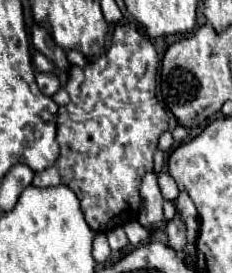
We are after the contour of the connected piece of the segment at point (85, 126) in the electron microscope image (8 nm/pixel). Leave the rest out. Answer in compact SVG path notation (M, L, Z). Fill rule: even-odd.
M119 24L119 26L115 26L115 30L113 30L111 46L109 46L109 50L107 50L105 54L101 54L97 60L91 60L91 62L89 62L87 66L83 66L83 68L71 66L71 70L69 70L69 80L67 80L65 90L69 92L71 102L69 102L67 106L61 106L59 112L57 112L57 142L59 142L59 146L61 146L61 154L59 154L57 162L55 162L51 168L47 168L47 170L35 174L33 186L39 186L39 188L45 188L45 186L61 186L61 184L69 186L69 188L77 194L77 198L79 198L79 202L81 202L81 210L83 210L83 214L85 214L87 224L89 224L93 230L97 230L97 232L107 232L107 230L111 230L113 226L123 226L123 224L127 224L127 222L137 220L139 206L141 206L141 196L139 196L141 178L143 178L149 170L153 170L153 154L155 154L155 150L157 150L157 140L159 140L159 136L169 128L169 116L167 116L165 108L161 106L161 102L157 100L157 96L155 96L155 92L157 92L158 66L159 56L157 56L157 50L153 48L153 44L149 42L149 38L145 38L145 36L143 36L141 32L137 32L135 28L129 28L129 26L121 26L121 24Z

